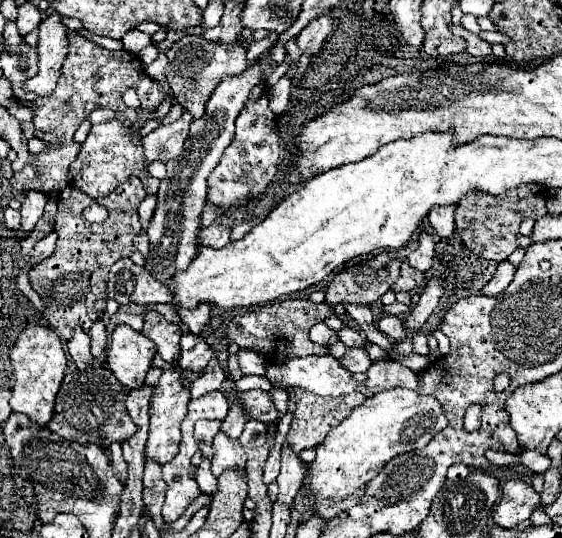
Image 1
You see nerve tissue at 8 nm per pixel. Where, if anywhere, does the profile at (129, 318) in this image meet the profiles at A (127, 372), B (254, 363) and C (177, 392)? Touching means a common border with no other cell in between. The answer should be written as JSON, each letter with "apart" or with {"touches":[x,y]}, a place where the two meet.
{"A":{"touches":[113,330]},"B":"apart","C":"apart"}

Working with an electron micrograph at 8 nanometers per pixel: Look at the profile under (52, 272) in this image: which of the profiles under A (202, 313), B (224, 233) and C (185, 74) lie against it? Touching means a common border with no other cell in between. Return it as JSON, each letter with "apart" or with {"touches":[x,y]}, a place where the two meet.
{"A":"apart","B":"apart","C":"apart"}

